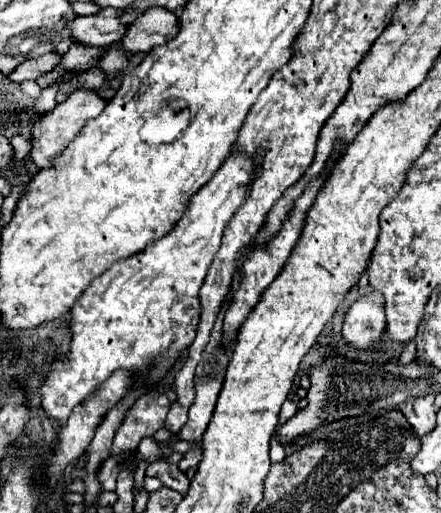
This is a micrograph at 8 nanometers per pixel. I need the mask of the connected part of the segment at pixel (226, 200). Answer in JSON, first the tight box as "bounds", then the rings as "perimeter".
{"bounds":[40,156,258,422],"perimeter":[[[228,156],[214,178],[196,192],[190,208],[162,240],[152,242],[138,256],[130,256],[128,260],[112,264],[110,270],[90,284],[70,312],[70,328],[74,332],[70,354],[64,360],[60,358],[52,362],[48,376],[40,386],[42,408],[46,410],[48,418],[54,422],[66,422],[72,408],[90,396],[114,370],[124,368],[140,378],[150,378],[152,382],[160,380],[164,372],[168,372],[178,360],[178,354],[192,344],[200,324],[200,288],[204,276],[220,248],[220,238],[228,220],[234,216],[238,206],[242,206],[242,200],[246,200],[246,188],[254,178],[254,168],[258,168],[258,160],[246,160],[246,156]]]}

